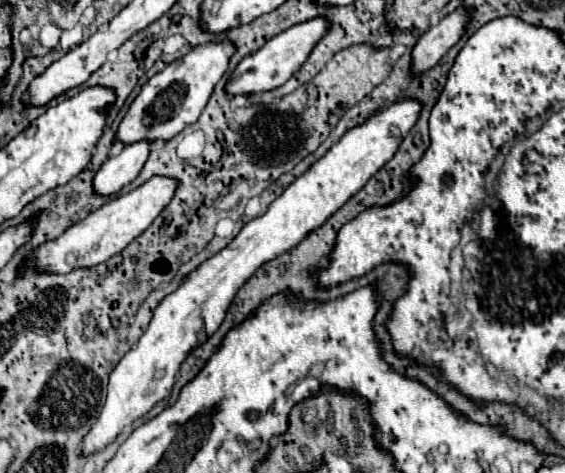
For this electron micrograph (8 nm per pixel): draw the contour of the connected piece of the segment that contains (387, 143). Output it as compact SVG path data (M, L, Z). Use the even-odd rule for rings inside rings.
M415 100L395 102L373 114L365 124L351 128L321 160L289 184L261 218L247 222L227 248L205 260L175 292L163 298L155 308L145 334L111 372L103 410L81 440L83 456L93 456L107 448L125 426L133 424L159 400L169 396L181 362L219 328L239 286L243 286L259 266L297 246L311 230L319 228L335 210L339 210L339 206L359 192L367 180L393 158L401 138L415 124L419 110L421 104Z

